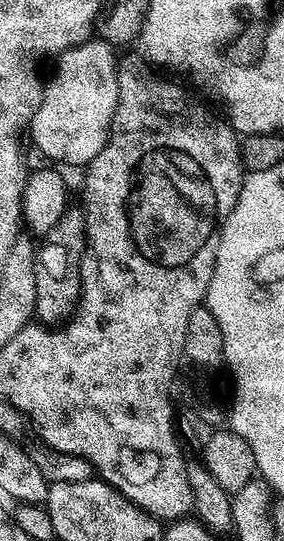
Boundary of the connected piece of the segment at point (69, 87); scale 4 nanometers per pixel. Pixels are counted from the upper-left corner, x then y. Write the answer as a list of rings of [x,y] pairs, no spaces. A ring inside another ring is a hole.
[[[90,40],[63,51],[56,59],[57,71],[54,72],[50,82],[48,79],[44,83],[41,102],[33,114],[31,123],[33,142],[47,157],[54,158],[57,162],[66,162],[69,166],[84,167],[92,162],[95,156],[99,156],[99,152],[108,142],[119,100],[119,80],[117,79],[119,58],[118,55],[113,54],[116,54],[114,47],[108,42]]]

